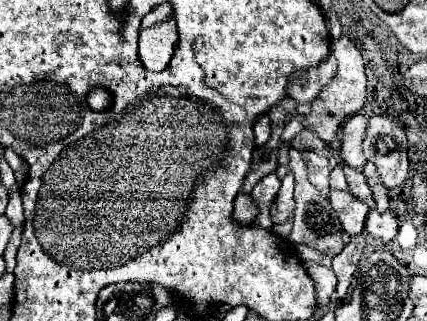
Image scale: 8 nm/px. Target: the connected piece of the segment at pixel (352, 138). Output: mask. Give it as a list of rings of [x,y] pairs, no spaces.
[[[354,115],[342,127],[340,157],[352,169],[360,169],[366,165],[366,159],[362,155],[362,141],[364,141],[366,123],[368,123],[366,115]]]

